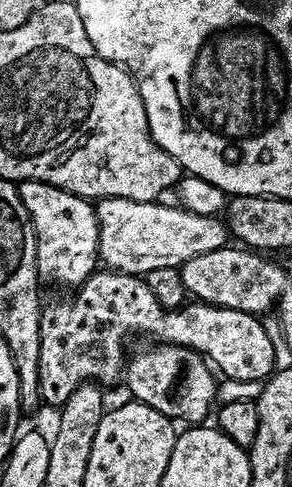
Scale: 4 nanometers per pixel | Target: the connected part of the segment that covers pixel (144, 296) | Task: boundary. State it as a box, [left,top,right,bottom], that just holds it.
[40,271,275,407]

